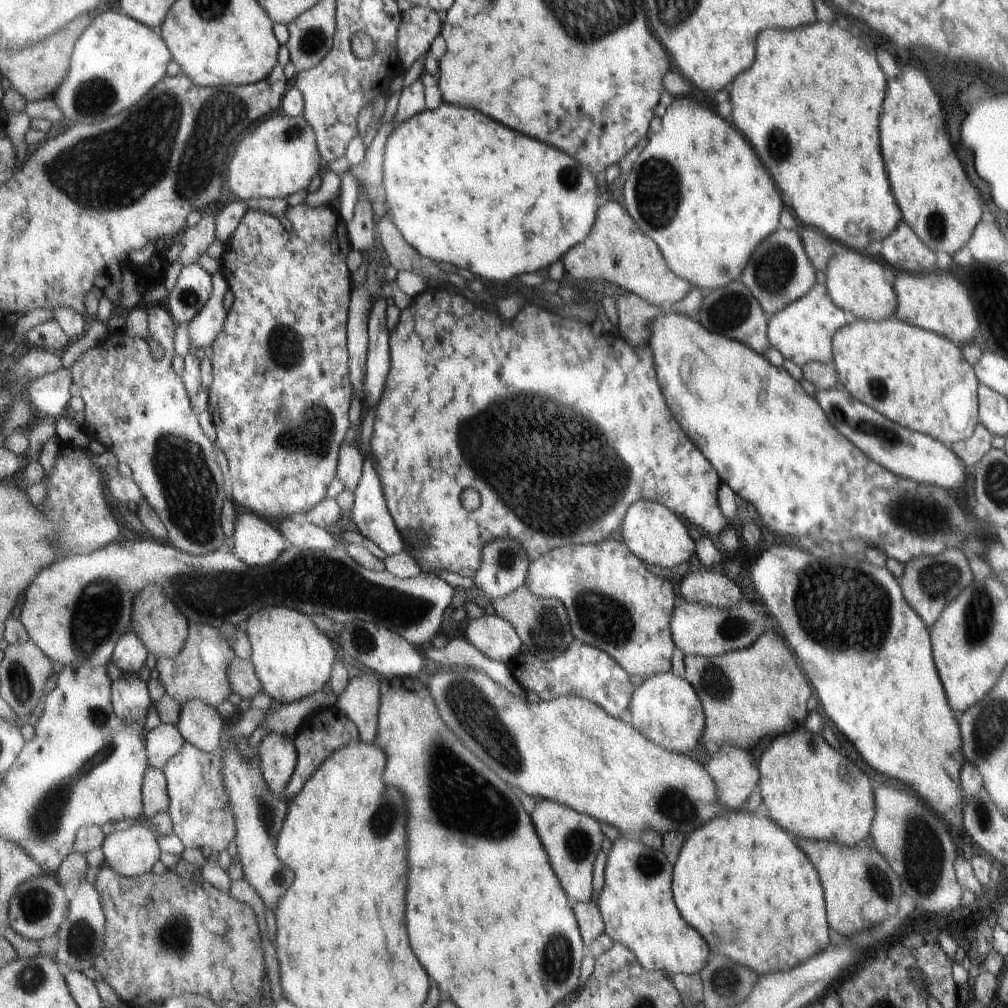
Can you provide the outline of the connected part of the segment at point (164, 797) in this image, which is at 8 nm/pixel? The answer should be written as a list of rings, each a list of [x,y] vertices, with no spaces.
[[[151,766],[145,779],[145,815],[152,818],[171,810],[169,781],[165,770]]]

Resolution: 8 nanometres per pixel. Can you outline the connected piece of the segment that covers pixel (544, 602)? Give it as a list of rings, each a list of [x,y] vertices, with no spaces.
[[[529,585],[508,597],[492,600],[492,605],[497,611],[496,614],[508,619],[517,628],[526,649],[535,653],[540,659],[549,661],[558,655],[565,654],[577,640],[572,632],[573,626],[570,626],[572,623],[566,604],[561,599],[544,599],[537,596]]]

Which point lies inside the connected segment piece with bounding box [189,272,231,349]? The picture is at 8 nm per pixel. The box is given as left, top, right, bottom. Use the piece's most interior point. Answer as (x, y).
(204, 331)

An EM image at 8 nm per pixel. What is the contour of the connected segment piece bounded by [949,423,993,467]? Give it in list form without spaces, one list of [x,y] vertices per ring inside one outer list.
[[[979,423],[967,440],[956,442],[949,448],[963,461],[966,467],[975,467],[991,450],[993,435]]]

